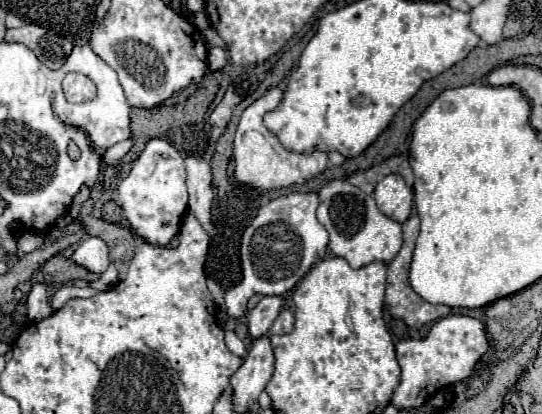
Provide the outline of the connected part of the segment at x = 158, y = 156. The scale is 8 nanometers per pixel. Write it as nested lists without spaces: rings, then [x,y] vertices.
[[[149,139],[143,153],[135,159],[131,173],[119,185],[117,201],[129,221],[129,227],[155,245],[167,245],[177,235],[181,217],[187,211],[185,163],[175,147],[163,139]]]

